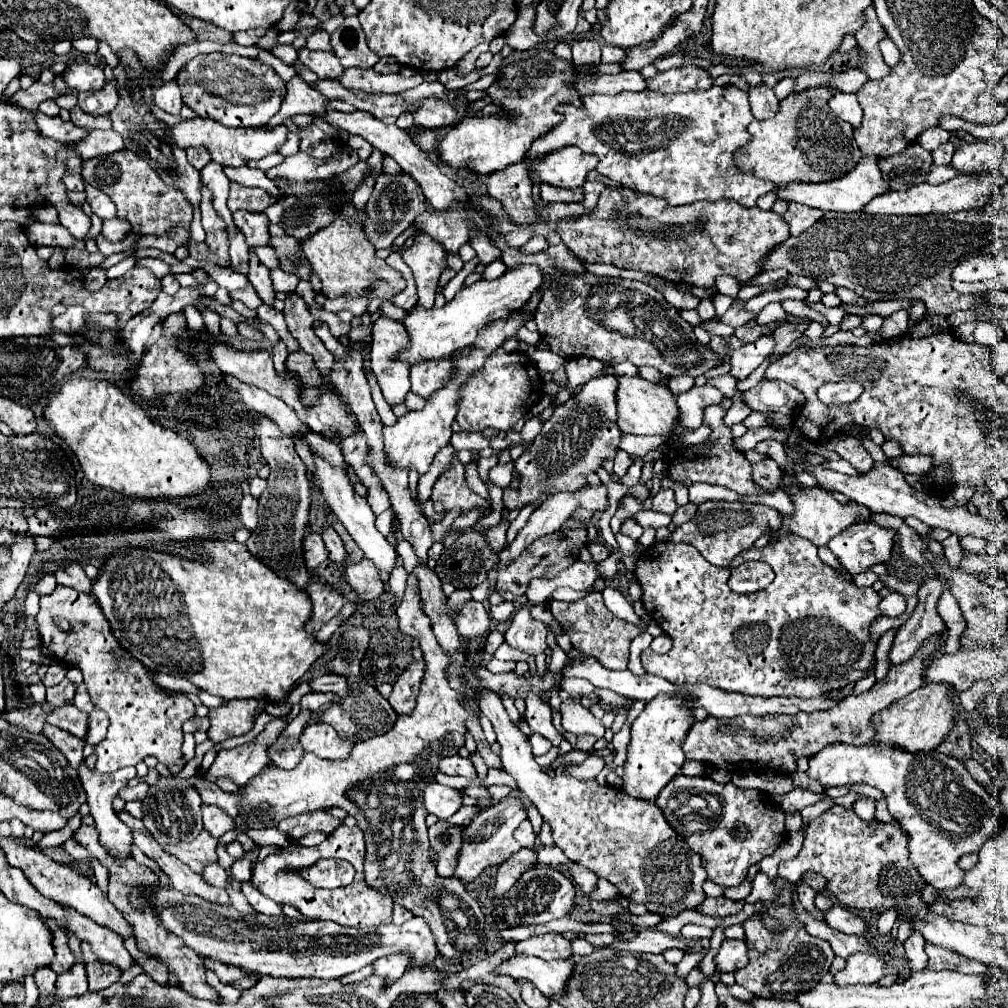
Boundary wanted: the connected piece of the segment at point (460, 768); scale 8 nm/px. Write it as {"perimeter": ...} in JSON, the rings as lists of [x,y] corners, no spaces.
{"perimeter":[[[444,756],[438,762],[440,772],[450,774],[450,776],[468,776],[468,778],[476,778],[476,770],[470,762],[470,758],[462,758],[462,756]]]}

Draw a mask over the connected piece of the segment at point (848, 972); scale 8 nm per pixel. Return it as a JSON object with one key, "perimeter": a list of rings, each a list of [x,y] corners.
{"perimeter":[[[854,954],[846,960],[846,966],[834,974],[834,982],[844,984],[876,984],[888,968],[878,954]]]}

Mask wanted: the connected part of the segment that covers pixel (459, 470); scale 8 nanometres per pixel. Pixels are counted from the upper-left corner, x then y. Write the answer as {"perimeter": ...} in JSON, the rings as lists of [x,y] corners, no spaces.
{"perimeter":[[[458,454],[452,456],[450,466],[438,476],[438,480],[432,488],[432,496],[430,496],[432,504],[442,504],[446,512],[458,508],[458,510],[462,510],[462,514],[472,508],[478,508],[484,512],[492,506],[488,498],[482,498],[468,488],[466,466],[468,464],[458,460]]]}

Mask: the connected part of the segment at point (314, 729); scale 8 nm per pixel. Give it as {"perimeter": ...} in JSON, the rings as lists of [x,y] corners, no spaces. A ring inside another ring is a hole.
{"perimeter":[[[326,722],[308,724],[302,730],[300,744],[304,746],[306,752],[312,752],[318,758],[326,758],[326,760],[346,758],[354,746],[352,736],[348,736],[348,738],[338,736],[338,732],[332,730],[332,726],[328,726]]]}

